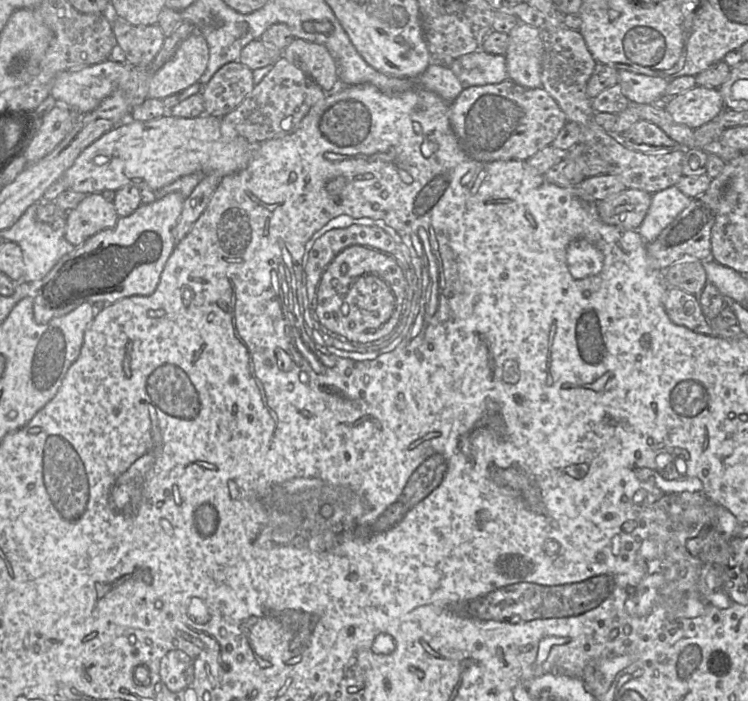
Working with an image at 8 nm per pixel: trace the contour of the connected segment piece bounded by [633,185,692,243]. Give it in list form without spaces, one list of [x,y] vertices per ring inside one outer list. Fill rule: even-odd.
[[[675,185],[651,195],[651,204],[644,220],[637,229],[633,229],[646,243],[655,240],[692,201]]]

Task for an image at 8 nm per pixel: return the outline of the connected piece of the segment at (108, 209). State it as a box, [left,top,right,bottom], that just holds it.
[64,193,118,247]

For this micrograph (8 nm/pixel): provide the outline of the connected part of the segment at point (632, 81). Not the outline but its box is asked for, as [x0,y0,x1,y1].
[618,70,668,104]

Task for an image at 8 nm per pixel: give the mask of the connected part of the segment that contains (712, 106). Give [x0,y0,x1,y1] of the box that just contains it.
[664,86,724,130]

